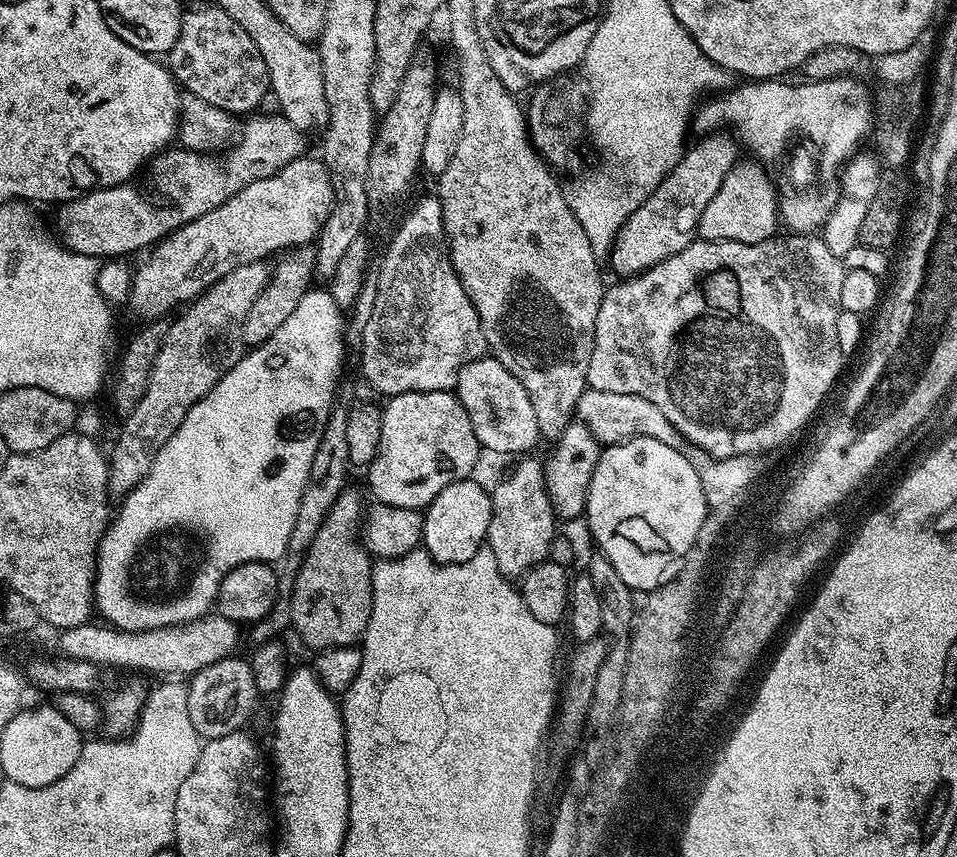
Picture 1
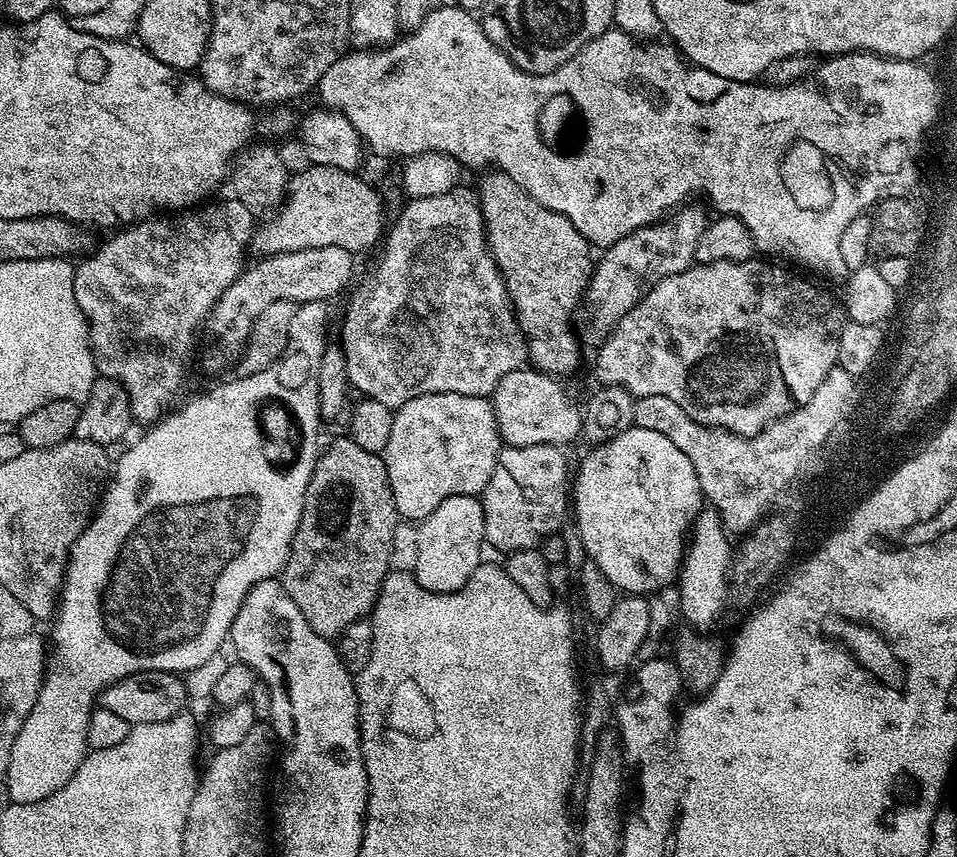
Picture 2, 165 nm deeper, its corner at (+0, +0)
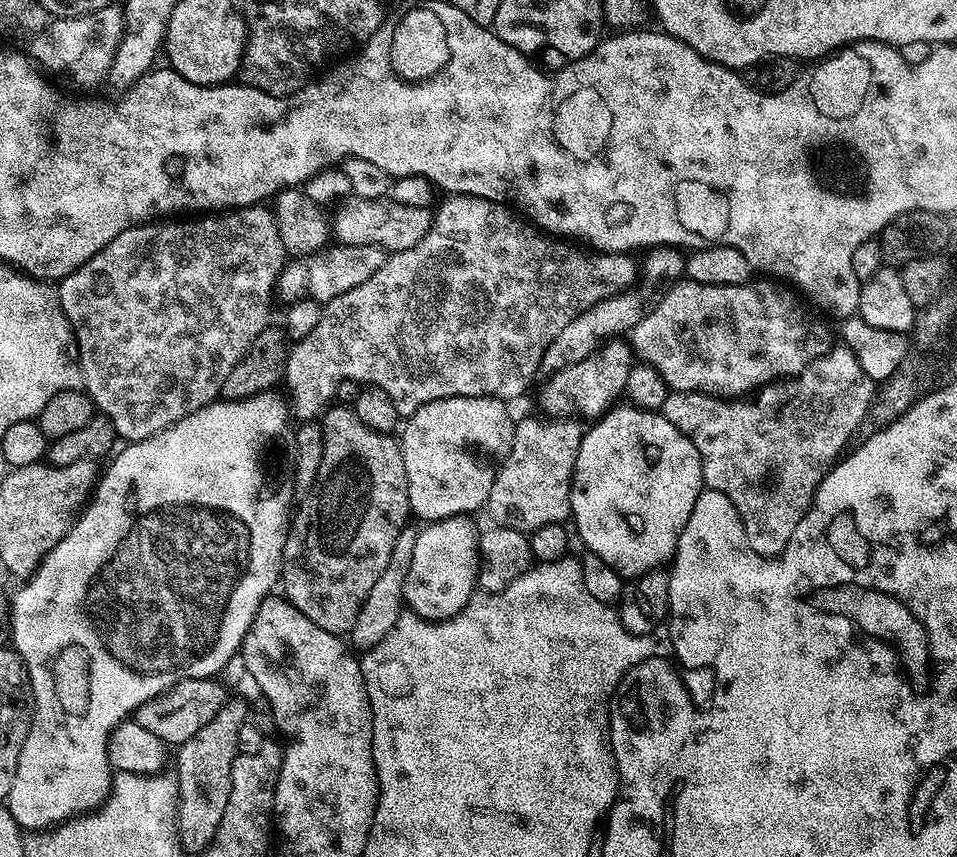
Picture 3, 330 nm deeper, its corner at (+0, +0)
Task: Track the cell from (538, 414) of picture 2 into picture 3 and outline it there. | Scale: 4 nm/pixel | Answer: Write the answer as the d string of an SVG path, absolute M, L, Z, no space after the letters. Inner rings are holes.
M617 338L603 344L590 358L566 366L558 374L549 377L545 382L540 400L544 403L543 411L554 418L599 418L617 403L619 396L625 395L630 370L634 363L634 353L627 339Z

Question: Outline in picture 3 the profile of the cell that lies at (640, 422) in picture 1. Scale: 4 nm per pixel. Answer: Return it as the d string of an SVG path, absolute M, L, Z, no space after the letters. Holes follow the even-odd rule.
M832 346L829 347L826 355L819 356L818 359L813 360L803 370L797 372L795 376L773 380L763 385L755 393L755 396L757 395L756 400L721 398L719 395L711 392L669 391L662 409L662 414L667 420L674 422L674 426L678 426L678 430L682 434L686 434L694 442L694 446L698 450L700 461L702 462L702 474L704 475L705 485L714 490L718 490L722 494L726 494L726 498L730 498L730 502L736 507L738 514L742 518L744 529L746 530L746 538L750 542L752 549L760 557L779 556L785 546L792 543L794 530L798 530L798 522L802 522L802 518L810 510L812 499L816 497L818 486L824 481L824 475L832 468L832 465L837 460L841 459L842 453L849 447L848 439L859 430L860 423L866 418L869 419L870 413L873 411L874 397L877 395L877 392L877 385L864 373L862 366L859 365L858 358L854 356L851 349L843 346L837 346L837 348L836 346Z

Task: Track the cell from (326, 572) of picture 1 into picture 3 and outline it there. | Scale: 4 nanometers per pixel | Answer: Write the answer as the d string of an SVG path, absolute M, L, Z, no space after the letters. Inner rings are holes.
M332 406L323 413L319 421L321 433L324 435L322 442L322 464L318 466L316 483L310 495L303 501L300 513L295 513L294 519L288 528L288 536L284 539L284 562L280 565L280 580L282 581L283 595L294 605L314 626L322 626L322 630L337 634L351 633L354 622L358 618L358 610L362 610L362 602L366 602L366 594L370 594L374 582L382 578L382 570L386 570L386 562L390 562L390 550L394 550L394 542L398 534L405 528L410 520L410 509L408 506L408 483L406 482L406 466L402 462L402 450L399 439L395 435L370 430L362 418L353 412L348 406Z

